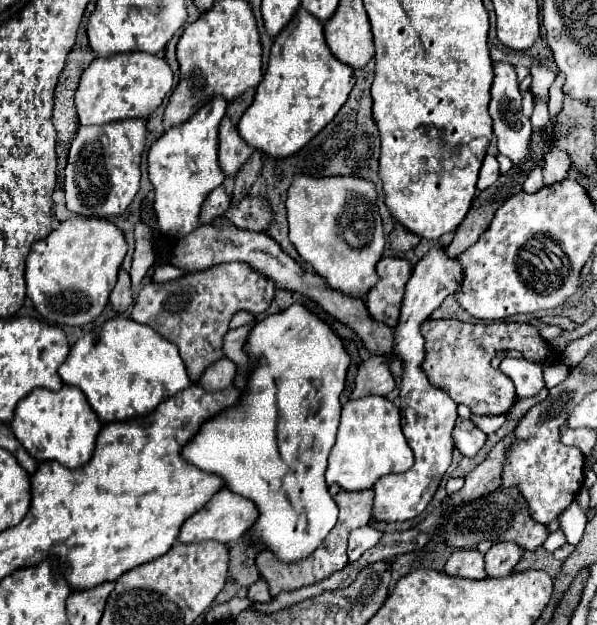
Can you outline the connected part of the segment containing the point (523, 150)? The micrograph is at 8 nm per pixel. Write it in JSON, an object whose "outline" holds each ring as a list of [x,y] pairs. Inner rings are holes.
{"outline":[[[497,63],[495,67],[495,79],[491,87],[491,103],[489,103],[489,115],[493,119],[493,133],[497,135],[499,153],[507,155],[515,165],[523,165],[531,161],[533,147],[531,147],[531,121],[521,113],[521,93],[519,93],[519,81],[515,75],[515,69],[509,63]]]}

